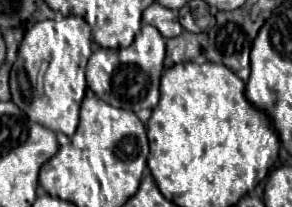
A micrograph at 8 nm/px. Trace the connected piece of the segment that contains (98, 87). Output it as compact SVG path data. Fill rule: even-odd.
M142 24L140 36L136 34L136 40L130 44L130 48L124 50L106 50L98 48L92 52L88 66L86 66L86 82L88 88L104 102L116 108L138 112L142 108L154 108L160 92L160 74L164 68L164 54L166 54L166 42L162 34L148 24ZM150 38L150 42L140 40Z

